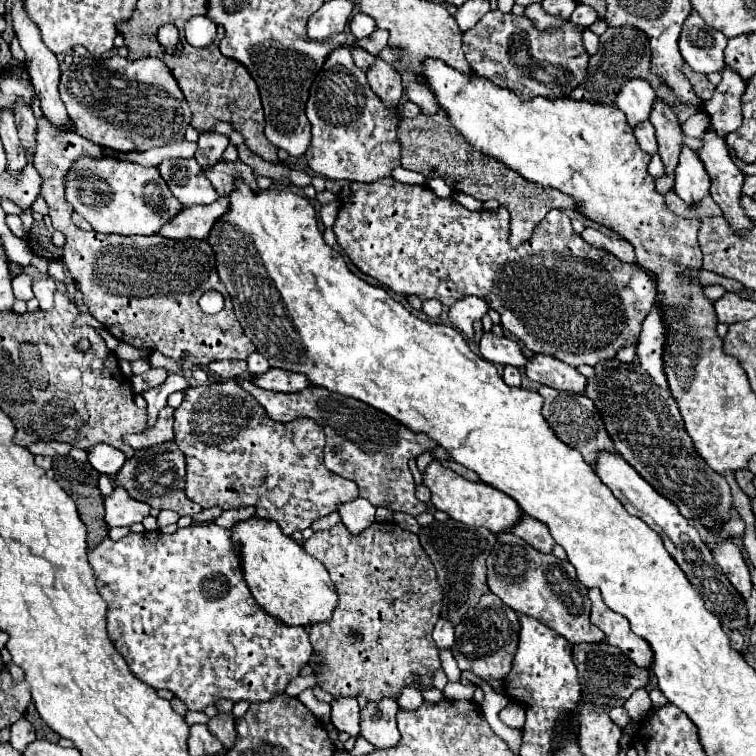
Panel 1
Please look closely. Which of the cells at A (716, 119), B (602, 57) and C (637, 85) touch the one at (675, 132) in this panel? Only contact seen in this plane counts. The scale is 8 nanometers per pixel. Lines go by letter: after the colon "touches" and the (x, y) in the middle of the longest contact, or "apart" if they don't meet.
A: apart
B: touches (671, 108)
C: touches (651, 108)

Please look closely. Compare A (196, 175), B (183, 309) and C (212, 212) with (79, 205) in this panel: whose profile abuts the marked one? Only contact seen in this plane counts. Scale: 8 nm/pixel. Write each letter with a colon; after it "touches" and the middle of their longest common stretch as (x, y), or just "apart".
A: touches (168, 187)
B: touches (68, 174)
C: touches (171, 220)

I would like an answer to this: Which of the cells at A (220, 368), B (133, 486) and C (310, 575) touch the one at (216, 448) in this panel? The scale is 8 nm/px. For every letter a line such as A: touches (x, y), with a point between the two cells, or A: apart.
A: touches (228, 379)
B: touches (184, 481)
C: touches (273, 522)

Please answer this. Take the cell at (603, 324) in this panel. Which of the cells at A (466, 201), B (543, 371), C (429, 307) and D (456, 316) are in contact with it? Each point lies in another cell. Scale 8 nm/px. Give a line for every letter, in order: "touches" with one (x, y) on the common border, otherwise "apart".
A: touches (464, 206)
B: touches (556, 358)
C: touches (434, 298)
D: touches (475, 296)

